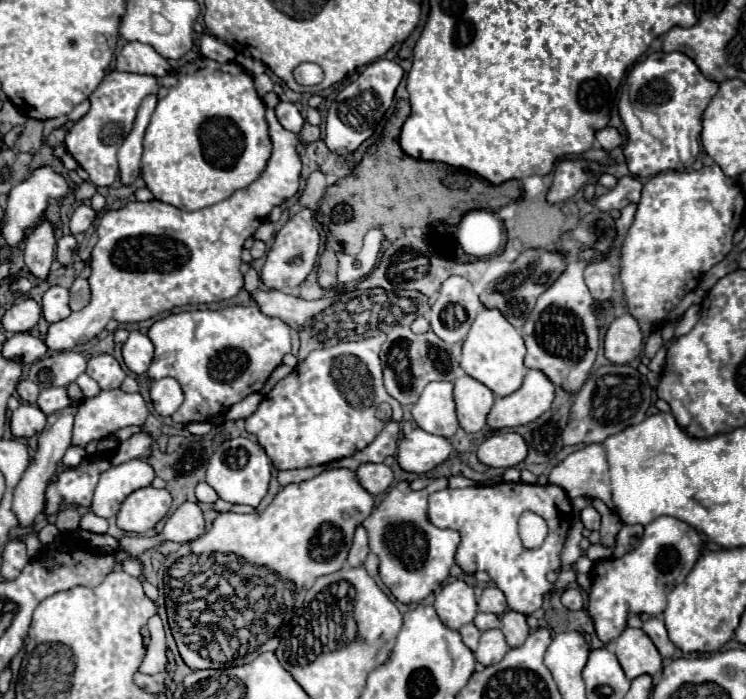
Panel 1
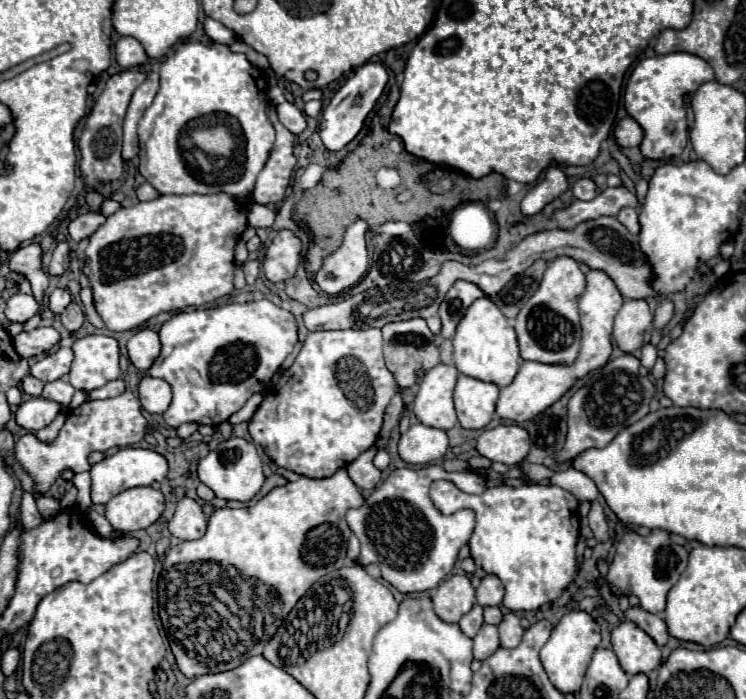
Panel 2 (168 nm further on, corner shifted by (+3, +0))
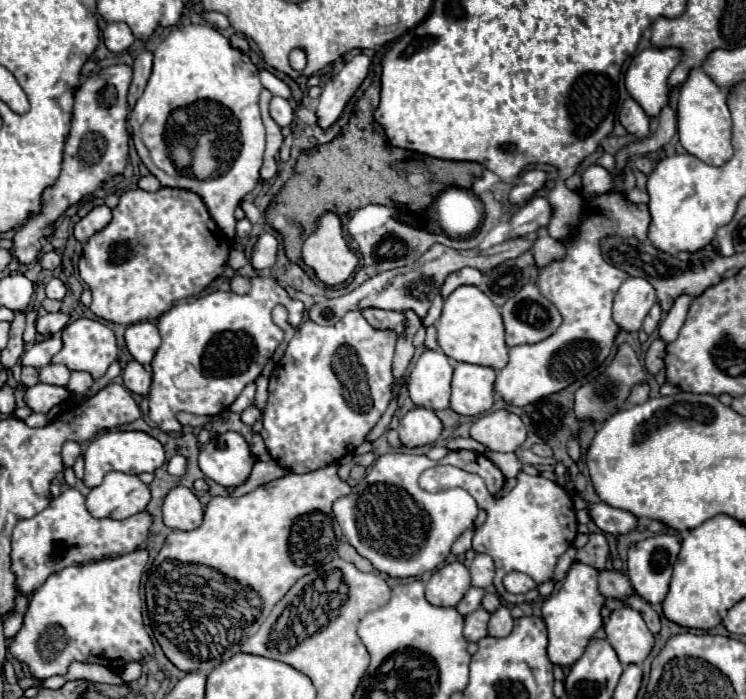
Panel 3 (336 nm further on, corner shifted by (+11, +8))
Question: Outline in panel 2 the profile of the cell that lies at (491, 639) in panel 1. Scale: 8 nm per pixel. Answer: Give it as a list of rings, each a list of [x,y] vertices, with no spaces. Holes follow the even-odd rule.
[[[482,625],[480,631],[474,637],[474,659],[488,659],[488,655],[492,655],[496,649],[500,647],[500,639],[498,639],[498,629],[494,625]]]

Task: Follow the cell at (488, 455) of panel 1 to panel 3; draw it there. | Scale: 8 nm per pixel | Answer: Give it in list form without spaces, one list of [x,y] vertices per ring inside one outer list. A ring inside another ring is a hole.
[[[500,409],[478,417],[470,427],[470,437],[490,451],[508,453],[516,451],[524,443],[526,431],[518,415]]]

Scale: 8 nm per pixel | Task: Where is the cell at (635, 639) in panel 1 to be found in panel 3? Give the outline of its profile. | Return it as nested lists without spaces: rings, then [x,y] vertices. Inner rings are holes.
[[[630,607],[612,611],[604,629],[608,643],[624,665],[644,663],[654,647],[654,635],[648,631],[642,615]]]

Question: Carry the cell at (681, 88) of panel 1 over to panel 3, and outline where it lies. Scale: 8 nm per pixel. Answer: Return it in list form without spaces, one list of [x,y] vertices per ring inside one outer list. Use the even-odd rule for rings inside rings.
[[[650,47],[638,53],[628,65],[624,75],[626,91],[648,117],[658,117],[668,103],[668,77],[682,61],[682,55],[676,47]]]

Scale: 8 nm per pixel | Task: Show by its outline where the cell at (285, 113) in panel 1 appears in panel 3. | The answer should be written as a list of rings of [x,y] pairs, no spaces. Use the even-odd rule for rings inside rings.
[[[272,97],[270,115],[280,127],[288,127],[292,123],[292,119],[294,119],[294,109],[292,109],[290,101],[286,101],[282,97]]]

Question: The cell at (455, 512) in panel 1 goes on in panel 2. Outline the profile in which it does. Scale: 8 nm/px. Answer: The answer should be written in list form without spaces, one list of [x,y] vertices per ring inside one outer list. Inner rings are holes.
[[[434,481],[430,499],[446,515],[470,505],[476,509],[476,527],[468,543],[470,555],[478,567],[504,583],[504,607],[510,611],[536,611],[556,601],[577,580],[578,501],[562,487],[500,485],[476,497],[460,491],[452,481]]]

